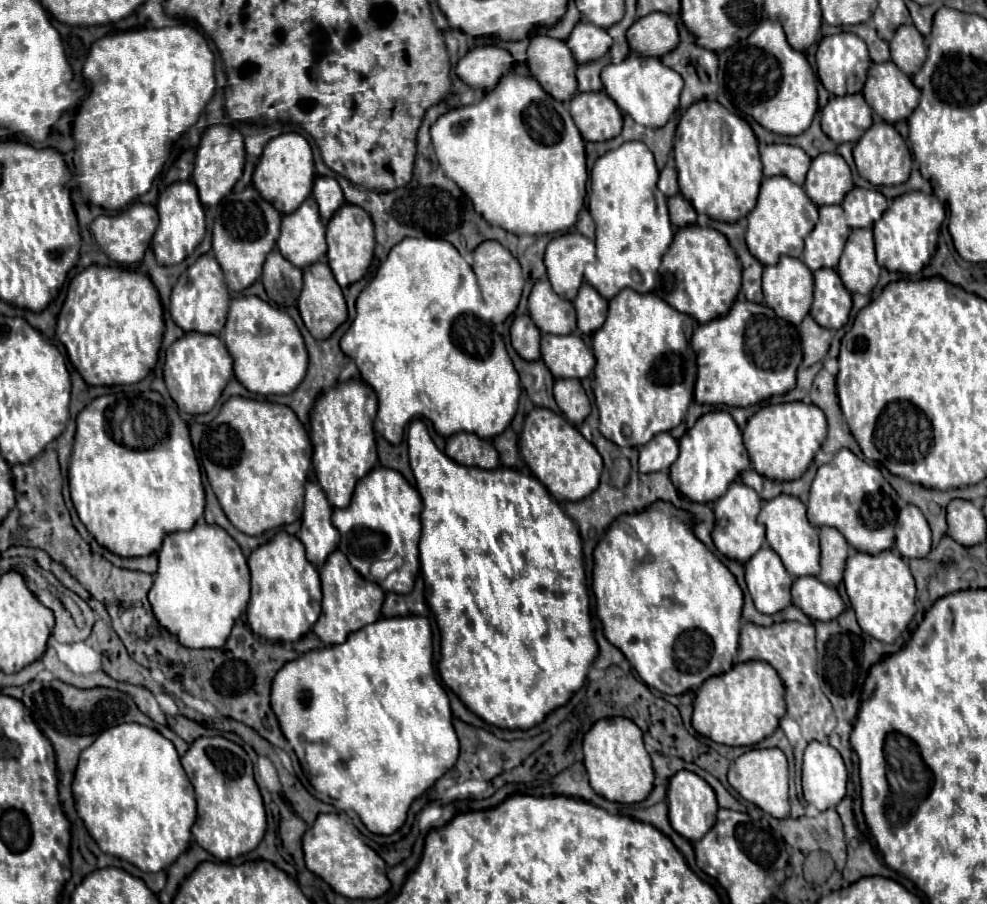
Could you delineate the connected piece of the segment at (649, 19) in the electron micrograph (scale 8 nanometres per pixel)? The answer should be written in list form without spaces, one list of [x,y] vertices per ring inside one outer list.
[[[650,13],[632,23],[626,33],[630,49],[646,57],[662,57],[678,45],[676,23],[666,13]]]

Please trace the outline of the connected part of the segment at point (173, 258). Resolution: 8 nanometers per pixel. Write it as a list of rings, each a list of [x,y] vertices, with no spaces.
[[[176,181],[160,193],[156,209],[160,215],[158,229],[152,237],[152,249],[154,249],[156,261],[160,265],[176,265],[194,253],[194,249],[200,245],[206,233],[204,207],[198,199],[198,189],[194,187],[192,181]]]

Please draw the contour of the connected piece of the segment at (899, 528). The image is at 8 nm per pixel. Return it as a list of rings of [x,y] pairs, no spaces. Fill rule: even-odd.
[[[904,505],[896,519],[896,549],[904,559],[926,557],[930,551],[928,523],[916,505]]]

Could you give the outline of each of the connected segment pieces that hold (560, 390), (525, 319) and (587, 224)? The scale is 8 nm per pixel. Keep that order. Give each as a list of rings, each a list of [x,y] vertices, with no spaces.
[[[556,379],[554,399],[566,419],[576,427],[580,427],[590,413],[590,399],[586,397],[586,391],[578,379]]]
[[[520,315],[512,321],[510,337],[512,337],[512,347],[518,351],[522,359],[526,361],[540,359],[540,337],[542,335],[528,315]]]
[[[584,211],[584,213],[578,217],[578,221],[576,221],[576,229],[578,229],[582,235],[586,235],[588,239],[594,239],[594,223],[592,223],[588,211]]]

